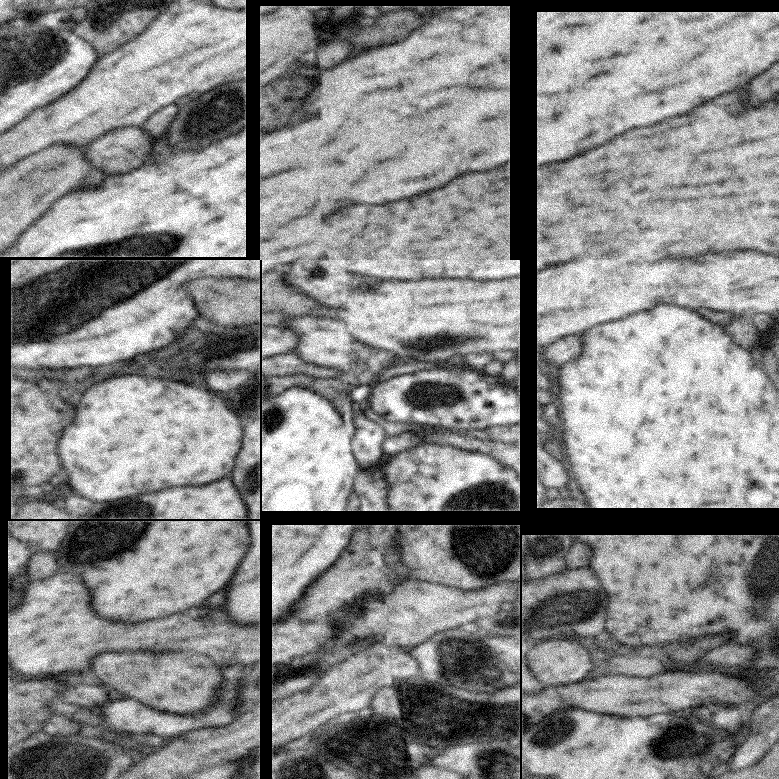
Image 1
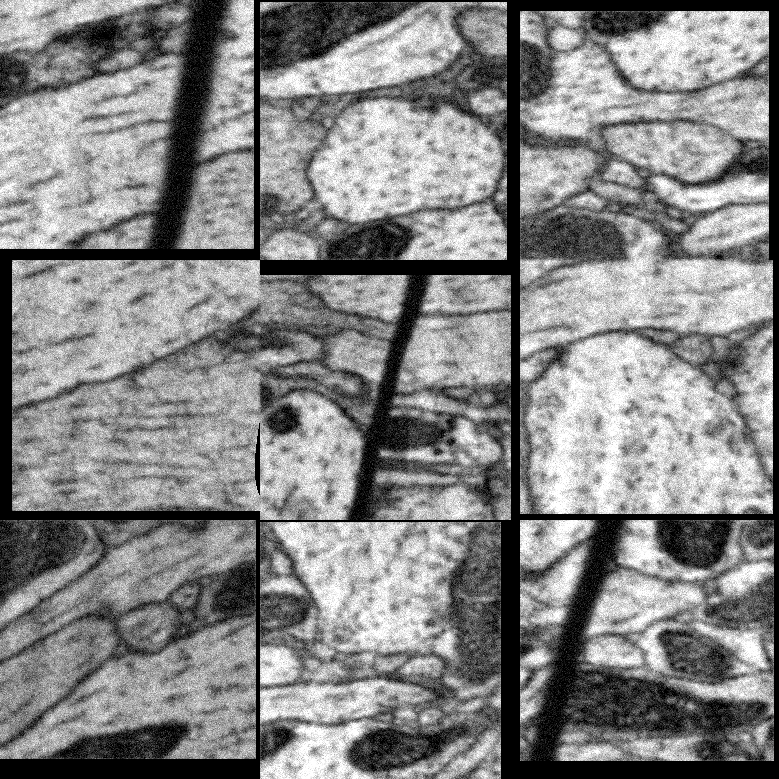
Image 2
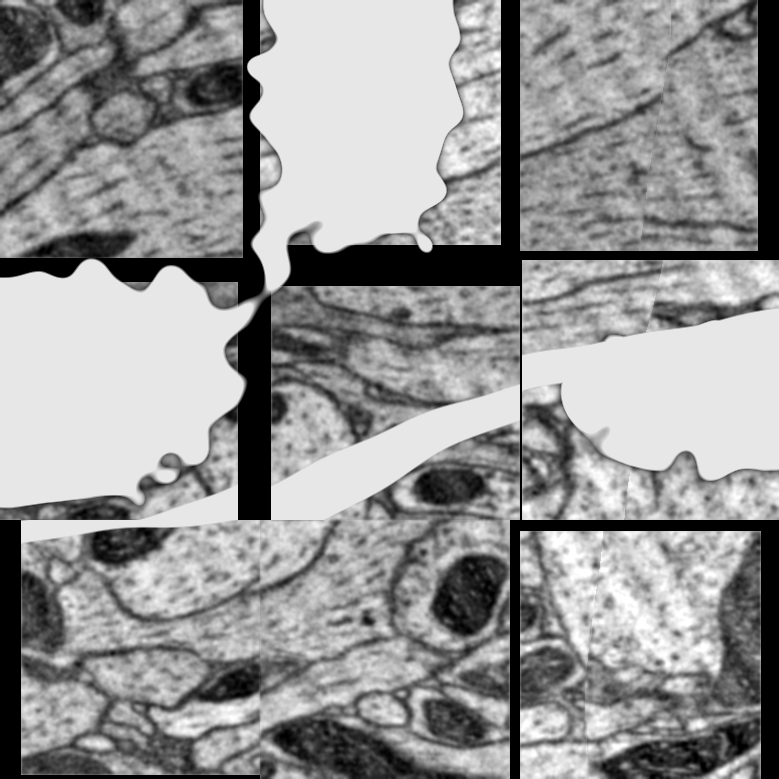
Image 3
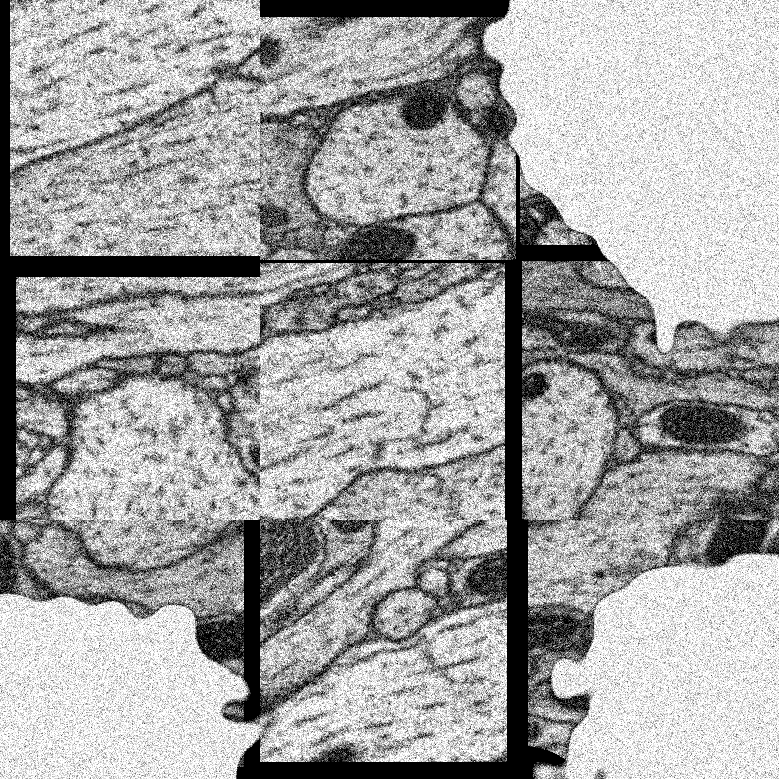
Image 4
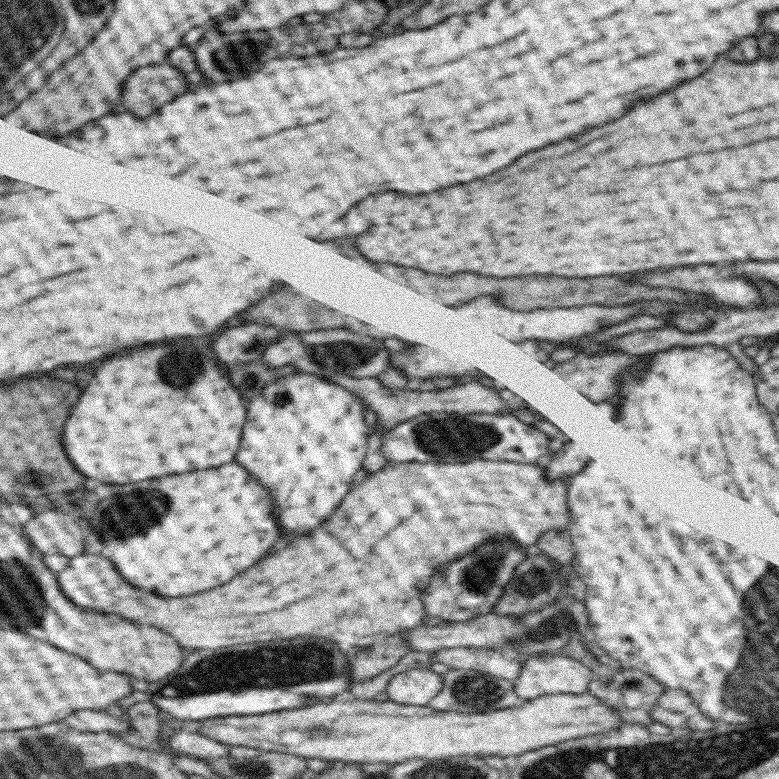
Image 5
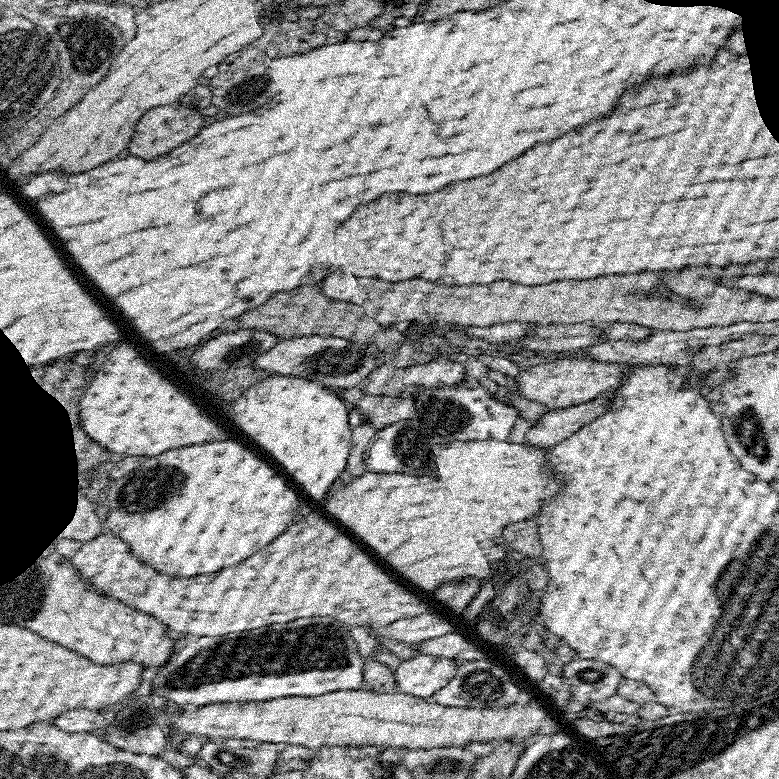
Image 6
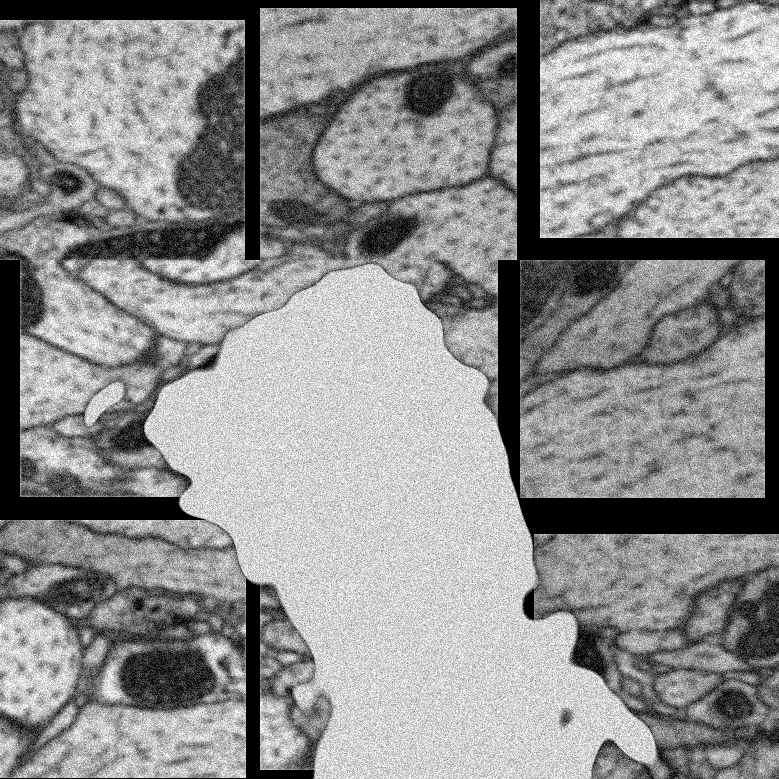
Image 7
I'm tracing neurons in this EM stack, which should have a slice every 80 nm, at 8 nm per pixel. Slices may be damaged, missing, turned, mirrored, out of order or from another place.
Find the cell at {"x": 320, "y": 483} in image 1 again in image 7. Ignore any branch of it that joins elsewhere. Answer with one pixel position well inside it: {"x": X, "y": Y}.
{"x": 23, "y": 660}

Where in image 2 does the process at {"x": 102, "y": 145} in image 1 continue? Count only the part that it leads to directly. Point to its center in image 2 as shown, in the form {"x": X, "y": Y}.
{"x": 149, "y": 628}

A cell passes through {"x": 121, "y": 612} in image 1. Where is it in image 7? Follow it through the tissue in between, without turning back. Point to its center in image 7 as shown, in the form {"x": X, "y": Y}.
{"x": 442, "y": 252}

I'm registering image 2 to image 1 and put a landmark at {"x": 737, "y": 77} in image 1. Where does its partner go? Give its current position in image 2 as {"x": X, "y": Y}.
{"x": 198, "y": 332}

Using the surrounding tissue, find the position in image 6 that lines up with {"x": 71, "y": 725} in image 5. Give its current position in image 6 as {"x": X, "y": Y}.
{"x": 66, "y": 726}

